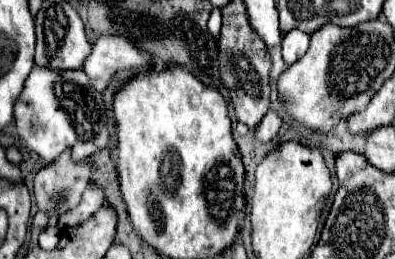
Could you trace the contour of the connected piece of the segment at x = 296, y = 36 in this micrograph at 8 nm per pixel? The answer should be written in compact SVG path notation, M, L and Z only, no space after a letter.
M295 29L295 31L289 31L283 35L283 59L287 65L293 65L297 59L301 59L305 53L307 53L307 47L309 47L309 35Z

